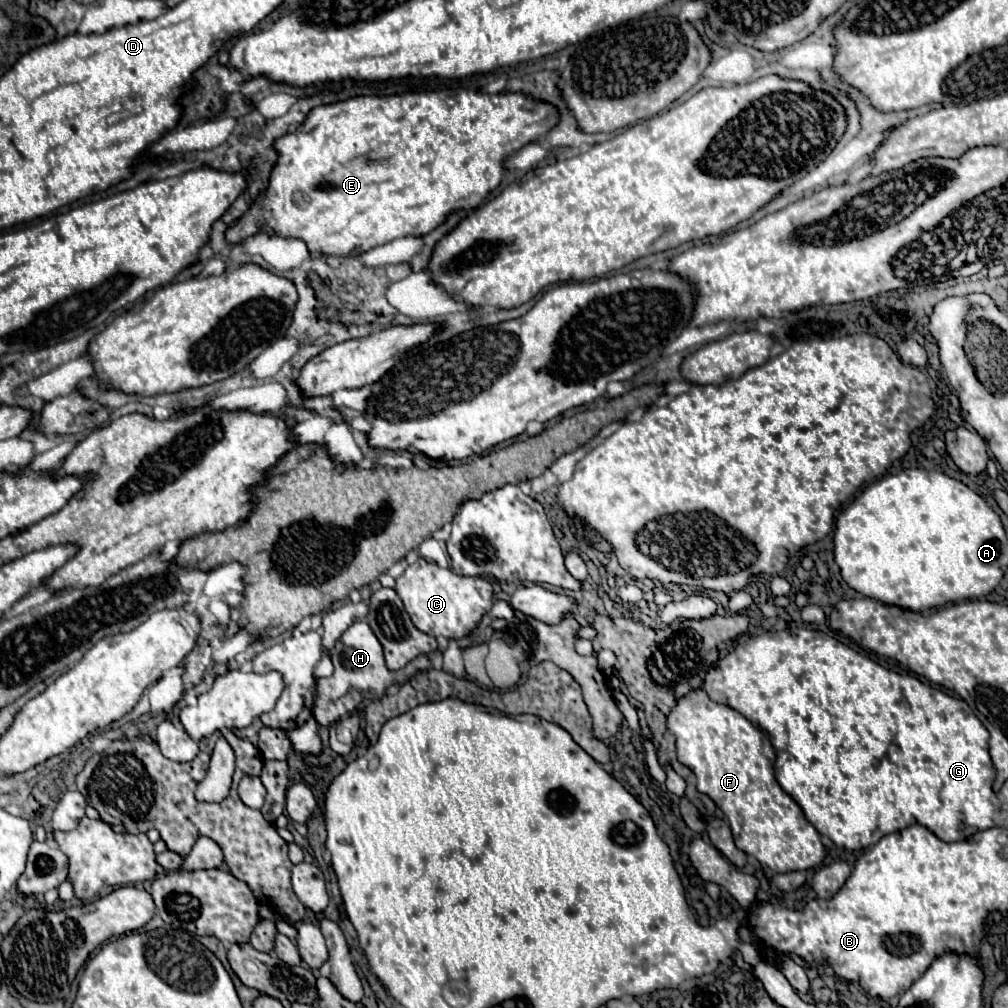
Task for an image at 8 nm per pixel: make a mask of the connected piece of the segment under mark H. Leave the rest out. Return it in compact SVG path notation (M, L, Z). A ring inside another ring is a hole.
M356 622L352 624L336 642L336 646L330 652L332 662L334 662L334 674L330 678L322 678L318 680L318 698L316 704L312 708L314 718L318 720L320 726L328 728L330 724L334 724L344 712L346 712L346 704L344 704L344 696L348 696L352 690L360 692L360 694L370 694L372 698L382 698L386 694L386 690L396 682L396 684L404 684L408 682L416 672L428 670L432 664L428 660L428 656L420 656L418 658L418 668L414 662L410 662L410 666L390 672L384 664L384 656L382 656L382 646L376 640L374 632L368 628L366 622Z

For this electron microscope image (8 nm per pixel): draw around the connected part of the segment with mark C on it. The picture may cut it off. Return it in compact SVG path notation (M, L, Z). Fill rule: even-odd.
M420 555L414 564L410 564L400 578L396 578L396 594L402 598L404 608L414 622L414 626L430 636L444 636L444 638L462 638L470 634L478 620L492 608L492 584L480 576L458 576L452 568L440 568L436 562L426 562Z

